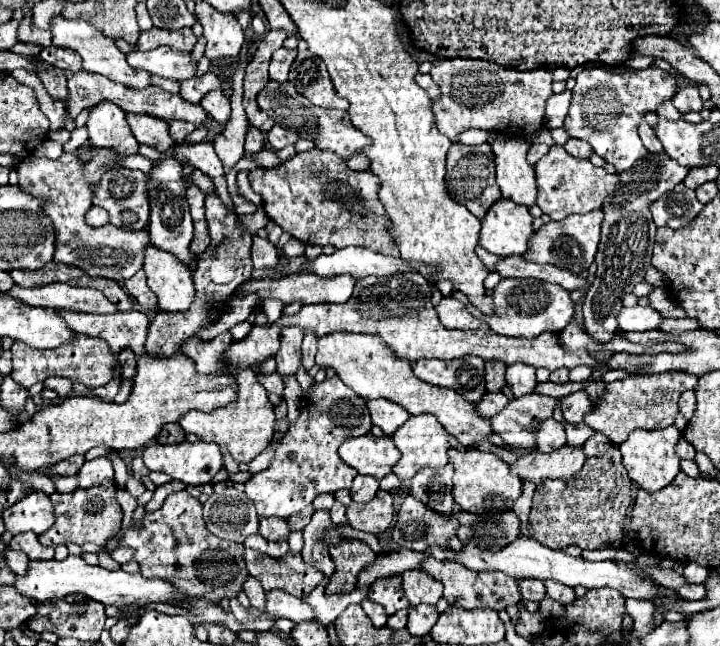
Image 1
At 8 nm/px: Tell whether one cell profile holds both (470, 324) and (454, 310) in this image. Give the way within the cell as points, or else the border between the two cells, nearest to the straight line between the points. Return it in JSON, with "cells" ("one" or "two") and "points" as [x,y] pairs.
{"cells":"one","points":[[461,318]]}

